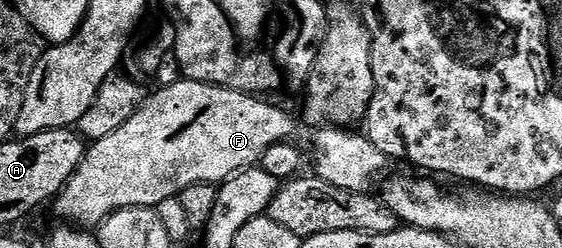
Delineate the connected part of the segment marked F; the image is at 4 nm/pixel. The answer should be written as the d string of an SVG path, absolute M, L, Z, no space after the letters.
M183 77L177 78L177 83L172 83L169 87L164 87L161 91L156 91L145 98L144 104L136 110L134 115L130 117L130 121L126 121L126 125L122 125L122 129L118 129L118 133L110 133L110 137L102 137L102 141L91 144L85 150L84 159L78 165L78 169L70 177L70 181L64 186L63 191L56 196L54 206L56 211L61 215L61 220L67 221L69 224L75 225L80 229L96 229L104 220L109 219L116 211L121 211L127 207L151 207L155 209L160 202L166 201L168 198L177 198L182 189L186 189L190 185L198 185L199 183L221 184L225 179L230 179L238 172L244 170L245 167L257 166L262 157L262 153L266 153L266 149L270 149L270 145L275 143L283 143L291 140L292 134L296 131L296 123L283 111L280 107L271 107L268 103L263 103L263 98L253 97L251 94L242 91L231 91L228 87L215 87L209 83L199 83L193 79Z

